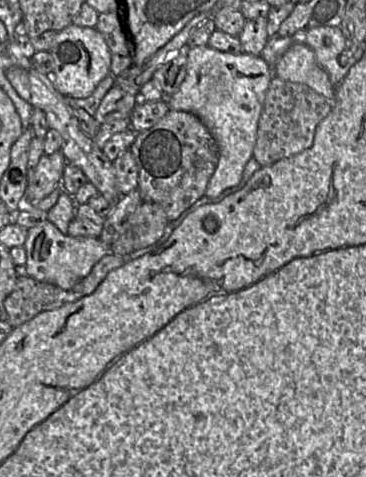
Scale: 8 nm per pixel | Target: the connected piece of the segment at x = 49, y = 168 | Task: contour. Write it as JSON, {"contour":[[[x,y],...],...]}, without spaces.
{"contour":[[[61,150],[53,154],[43,154],[29,180],[25,193],[25,205],[35,204],[61,187],[64,167],[67,164]]]}

